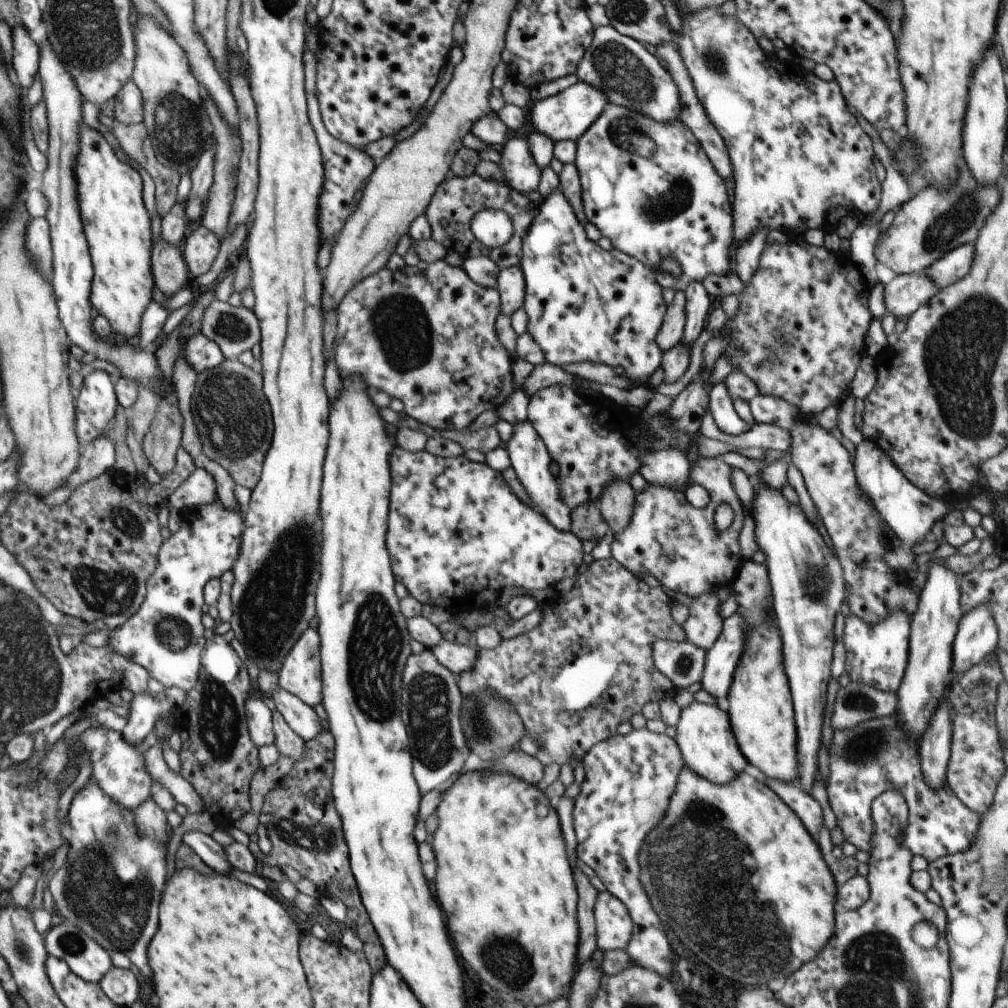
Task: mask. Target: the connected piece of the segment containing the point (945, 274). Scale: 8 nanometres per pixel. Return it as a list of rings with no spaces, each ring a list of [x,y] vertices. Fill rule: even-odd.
[[[969,243],[963,244],[941,256],[925,270],[925,274],[933,280],[938,290],[945,289],[968,274],[974,255],[975,247]]]

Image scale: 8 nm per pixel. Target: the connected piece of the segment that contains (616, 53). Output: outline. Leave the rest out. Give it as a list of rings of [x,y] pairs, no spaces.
[[[612,25],[598,27],[592,44],[575,72],[580,81],[601,90],[612,103],[653,119],[656,123],[680,120],[681,92],[670,71],[641,43],[620,34]]]

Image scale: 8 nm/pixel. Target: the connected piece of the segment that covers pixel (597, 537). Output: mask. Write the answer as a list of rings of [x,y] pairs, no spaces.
[[[589,501],[571,510],[570,531],[582,542],[584,540],[600,542],[609,535],[609,529],[608,523],[600,512],[598,503]]]

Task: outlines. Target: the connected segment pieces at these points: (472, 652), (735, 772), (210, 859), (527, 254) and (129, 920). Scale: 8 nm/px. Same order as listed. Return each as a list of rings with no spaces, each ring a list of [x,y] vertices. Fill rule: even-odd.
[[[474,640],[468,644],[461,644],[458,641],[440,641],[431,651],[442,663],[442,666],[451,670],[456,676],[464,671],[472,670],[477,663],[479,650]]]
[[[694,701],[681,710],[676,725],[676,744],[681,750],[685,768],[715,785],[732,782],[749,765],[737,745],[729,714],[715,703],[705,704]]]
[[[190,831],[182,838],[183,844],[192,847],[194,852],[216,873],[228,875],[233,866],[229,863],[226,849],[211,835],[200,831]]]
[[[560,188],[543,199],[540,204],[539,213],[530,225],[528,232],[522,237],[522,242],[523,253],[518,265],[522,269],[525,278],[525,301],[523,309],[527,312],[529,320],[527,331],[534,337],[542,352],[544,352],[547,362],[560,367],[565,366],[565,364],[584,362],[584,360],[594,360],[594,363],[610,364],[612,368],[622,366],[625,372],[624,375],[633,382],[633,386],[644,384],[653,372],[661,366],[663,355],[655,338],[661,329],[667,305],[664,303],[664,297],[662,297],[663,288],[657,281],[657,272],[650,265],[639,261],[625,252],[620,252],[614,248],[609,251],[603,250],[596,242],[588,239],[583,224],[576,218],[572,205],[566,200]]]
[[[90,779],[74,796],[68,810],[68,824],[70,824],[70,836],[68,842],[70,849],[67,853],[67,858],[58,868],[49,881],[48,888],[54,899],[54,911],[61,914],[65,918],[65,922],[74,924],[80,930],[83,930],[88,937],[93,938],[104,950],[112,953],[126,954],[129,957],[130,962],[134,970],[142,973],[146,978],[148,986],[152,987],[153,977],[152,969],[148,962],[148,945],[152,940],[159,923],[159,904],[162,896],[162,890],[167,882],[166,874],[168,874],[168,863],[166,863],[167,845],[169,842],[163,843],[157,838],[141,835],[138,827],[135,823],[135,814],[130,809],[125,809],[122,805],[119,805],[115,800],[112,800],[103,790],[100,785],[95,783],[94,779]]]

